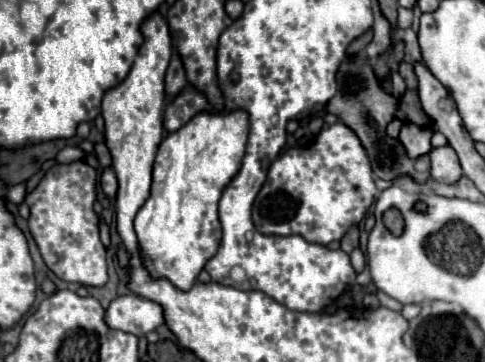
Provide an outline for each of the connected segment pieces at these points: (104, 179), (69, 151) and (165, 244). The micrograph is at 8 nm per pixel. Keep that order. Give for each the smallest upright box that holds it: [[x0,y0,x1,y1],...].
[[101,168,117,198],[55,146,85,162],[135,110,247,290]]

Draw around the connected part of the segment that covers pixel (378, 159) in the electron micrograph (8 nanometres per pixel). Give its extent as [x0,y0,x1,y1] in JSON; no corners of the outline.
[329,50,431,184]

